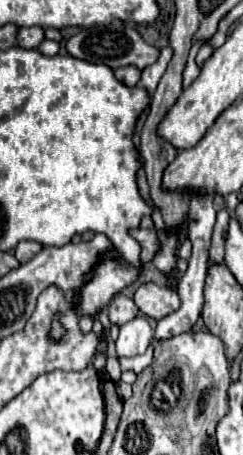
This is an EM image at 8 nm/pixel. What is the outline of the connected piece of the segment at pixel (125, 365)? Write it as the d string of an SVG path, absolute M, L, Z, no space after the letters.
M152 343L143 356L133 356L133 358L119 358L121 362L121 370L133 370L135 374L145 370L149 364L151 364L151 357L153 356L153 350L155 344Z

